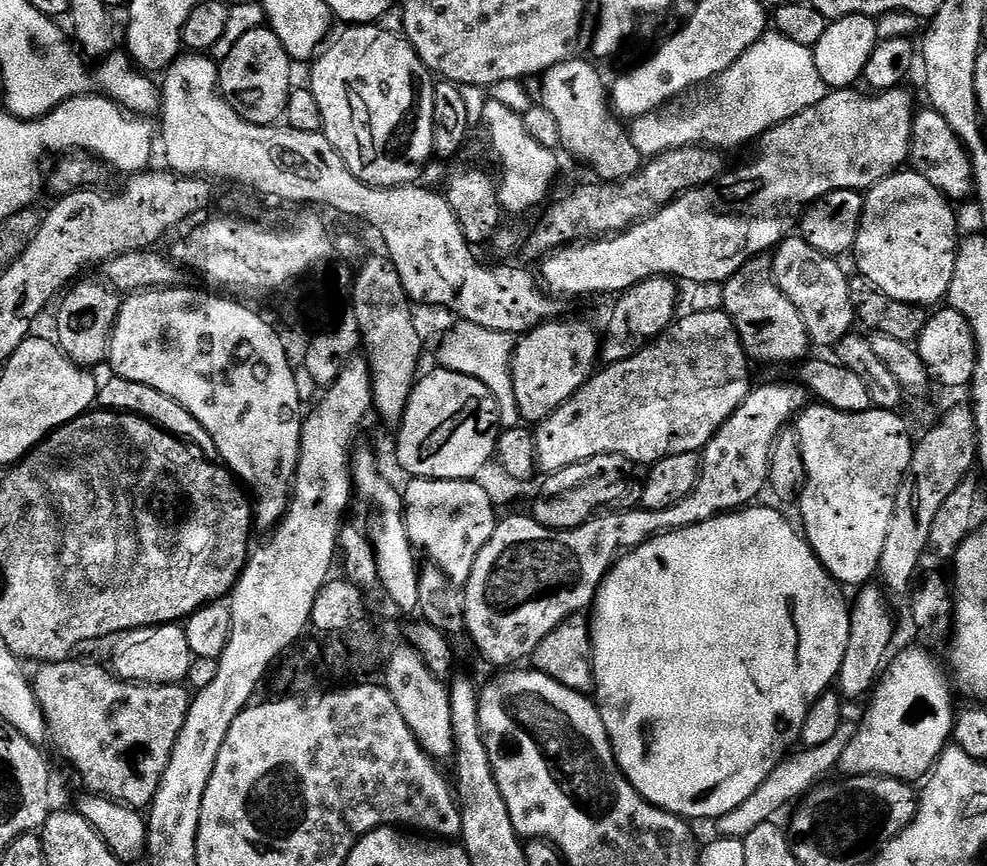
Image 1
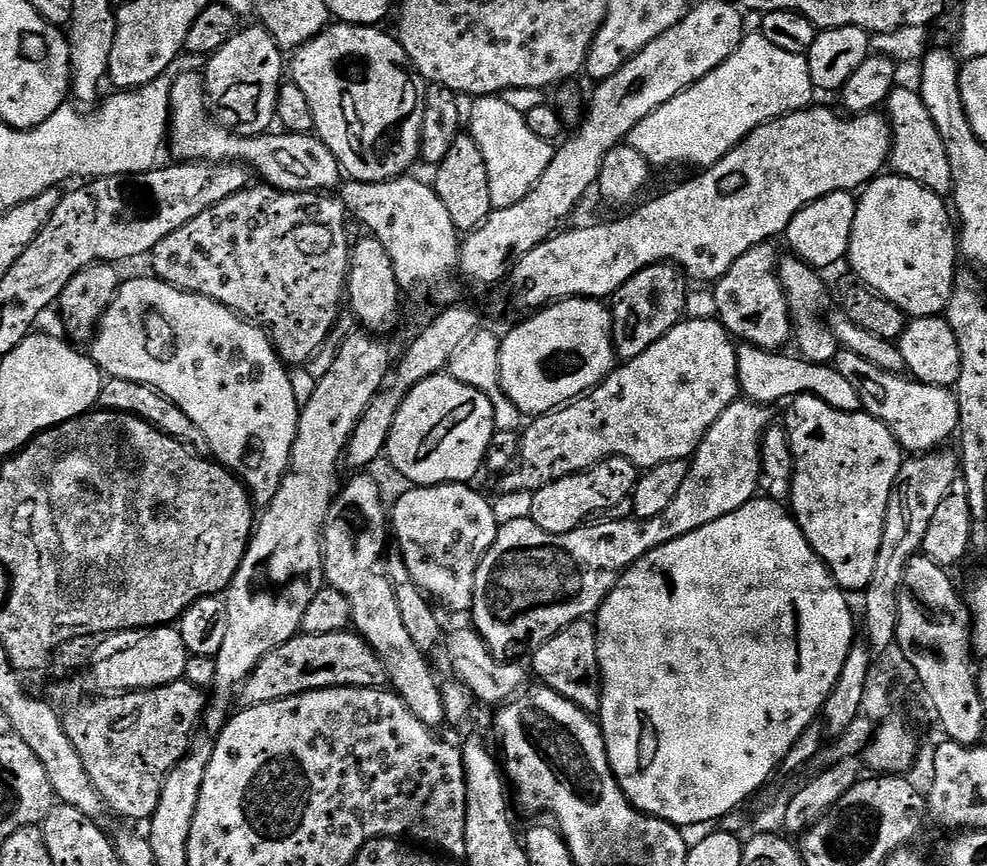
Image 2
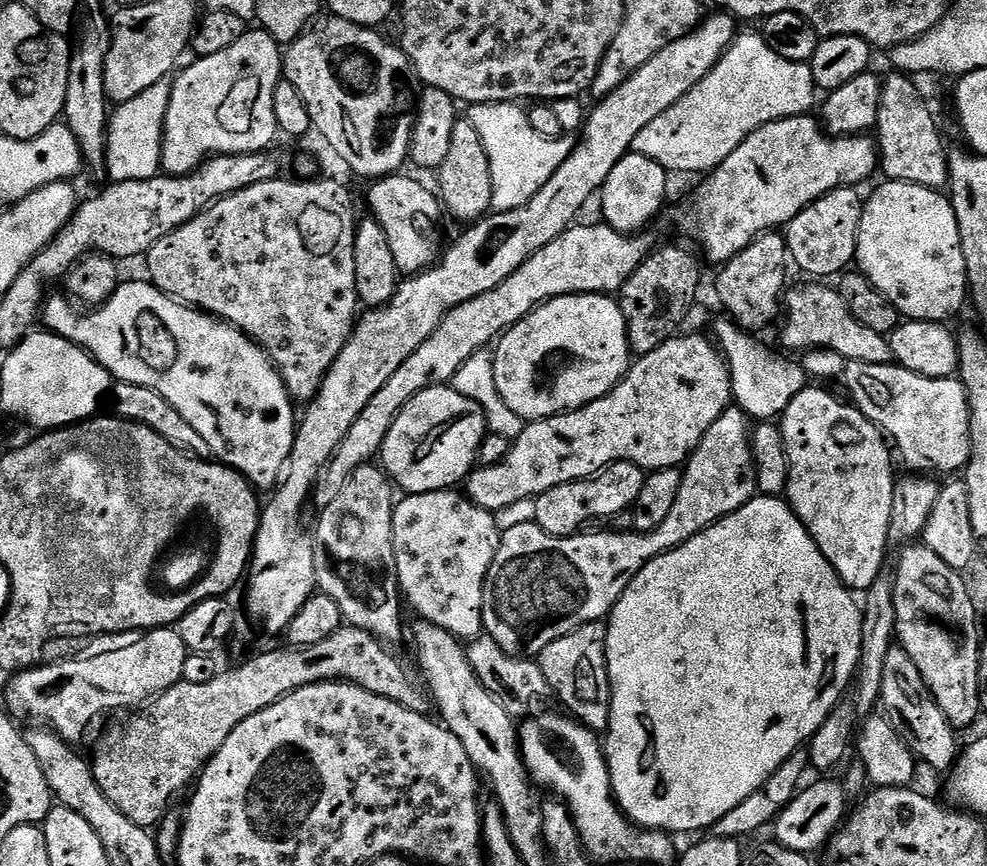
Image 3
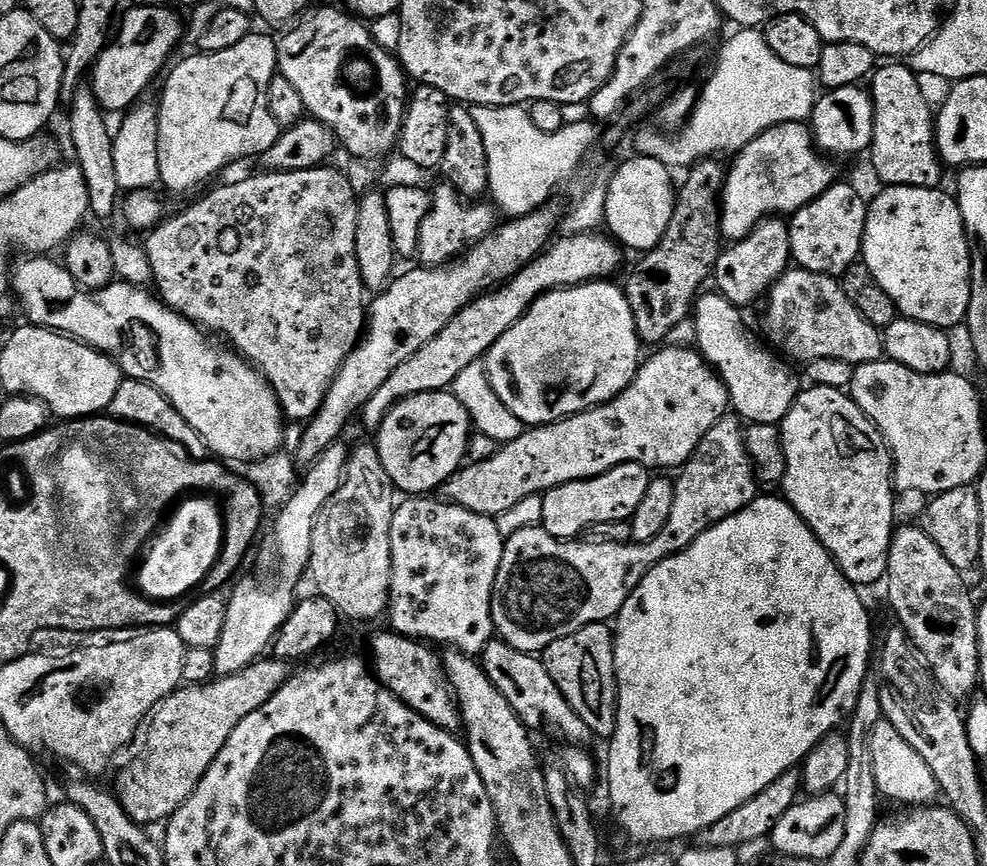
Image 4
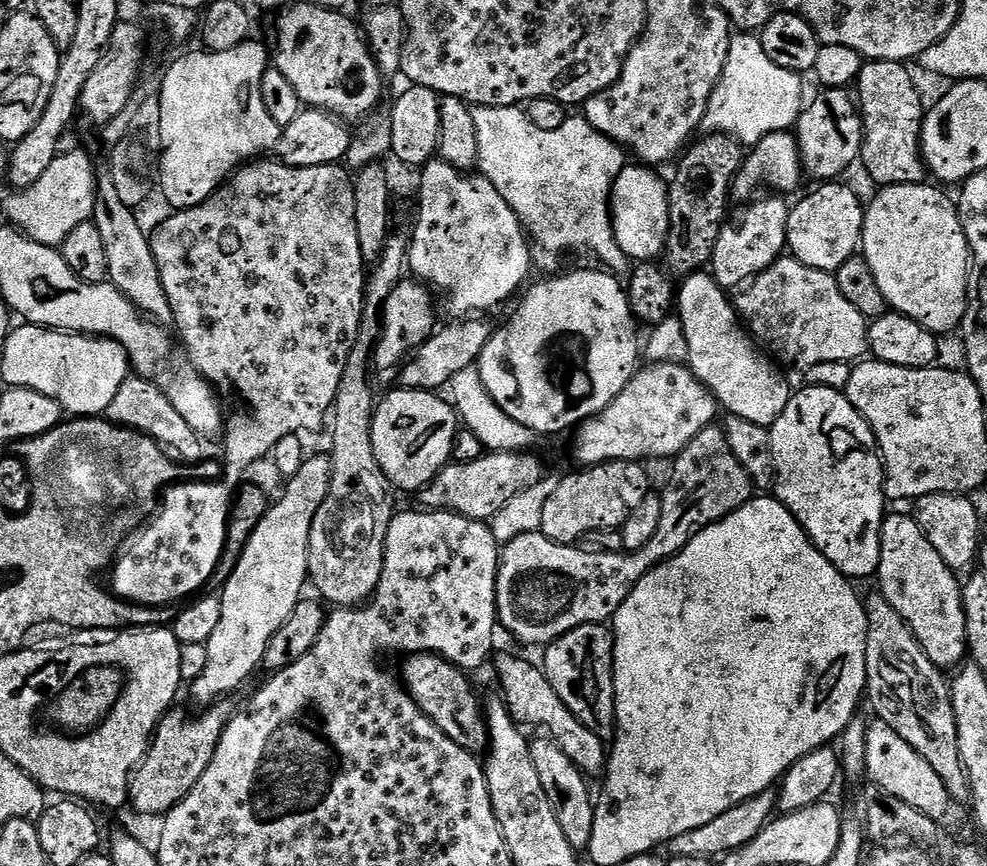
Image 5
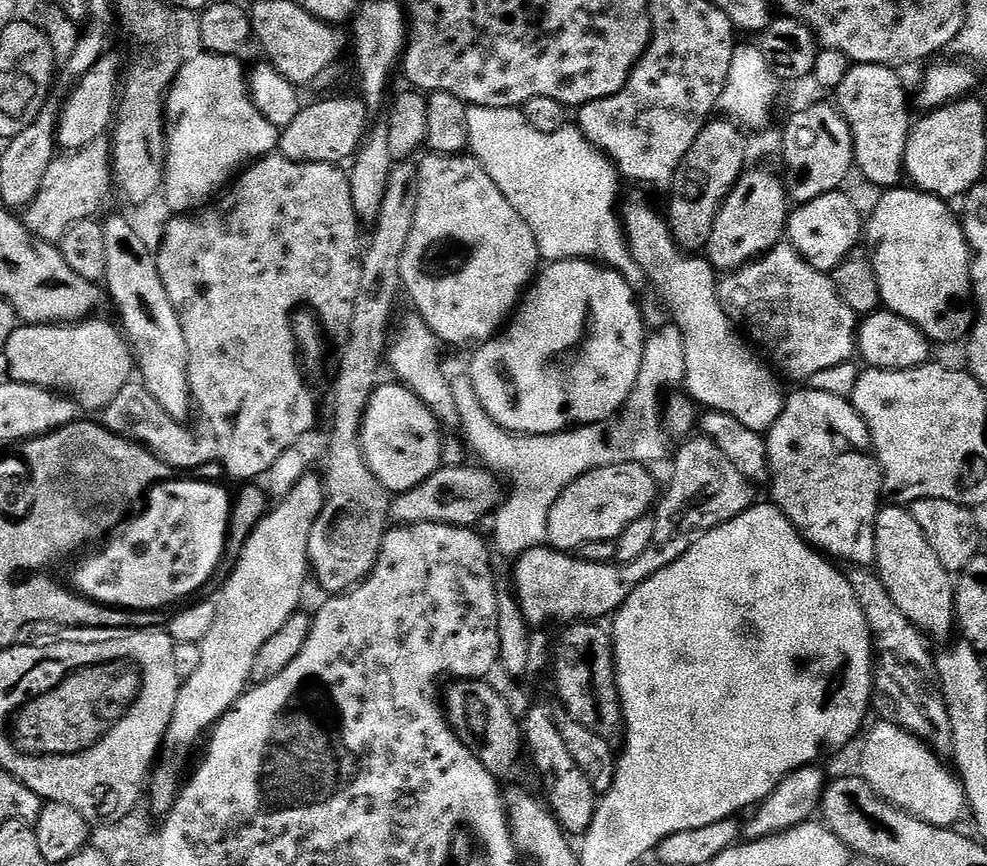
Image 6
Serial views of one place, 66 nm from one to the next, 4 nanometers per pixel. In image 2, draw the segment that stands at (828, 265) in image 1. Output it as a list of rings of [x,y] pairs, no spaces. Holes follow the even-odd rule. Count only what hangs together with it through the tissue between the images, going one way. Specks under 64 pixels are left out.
[[[795,254],[785,255],[781,259],[779,274],[788,299],[788,308],[792,312],[794,344],[800,347],[799,355],[810,363],[831,365],[836,358],[838,341],[829,321],[823,320],[824,311],[828,308],[828,288],[820,277],[823,275]]]

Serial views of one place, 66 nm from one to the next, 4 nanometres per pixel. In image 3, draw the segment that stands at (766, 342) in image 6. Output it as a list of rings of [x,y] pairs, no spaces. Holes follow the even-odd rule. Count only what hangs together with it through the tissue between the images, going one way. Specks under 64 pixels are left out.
[[[808,282],[797,288],[789,287],[782,300],[782,325],[780,340],[787,351],[792,354],[803,354],[809,350],[837,352],[844,361],[857,360],[871,364],[891,364],[892,345],[888,336],[878,334],[878,330],[870,330],[870,326],[862,326],[854,314],[850,314],[850,306],[842,302],[842,294],[835,288],[827,288],[824,282]]]

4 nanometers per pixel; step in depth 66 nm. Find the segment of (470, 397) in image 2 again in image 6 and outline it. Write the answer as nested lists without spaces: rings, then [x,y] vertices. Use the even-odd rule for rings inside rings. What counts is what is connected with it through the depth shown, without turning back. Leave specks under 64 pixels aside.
[[[399,382],[381,383],[366,406],[360,441],[366,462],[389,493],[399,494],[418,486],[441,467],[445,433],[439,418],[416,395]]]

